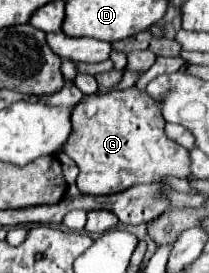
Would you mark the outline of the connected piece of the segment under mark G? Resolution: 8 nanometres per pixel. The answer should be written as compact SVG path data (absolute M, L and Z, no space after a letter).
M137 87L125 91L111 91L111 93L93 93L85 95L79 105L73 109L73 125L75 133L71 133L71 141L63 147L63 151L77 163L79 177L77 187L85 195L111 195L117 191L125 191L139 183L153 183L161 181L163 177L189 177L189 151L179 143L167 139L163 133L165 121L159 113L159 105L151 101L145 93L139 93Z

